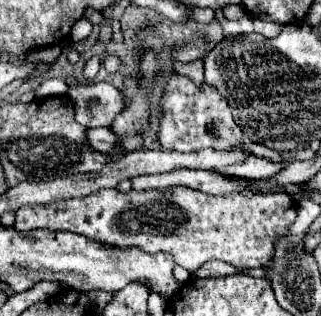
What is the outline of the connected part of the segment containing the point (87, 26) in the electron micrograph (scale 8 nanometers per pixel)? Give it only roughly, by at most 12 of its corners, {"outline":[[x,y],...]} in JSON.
{"outline":[[78,19],[70,39],[74,43],[86,39],[92,31],[88,19]]}

